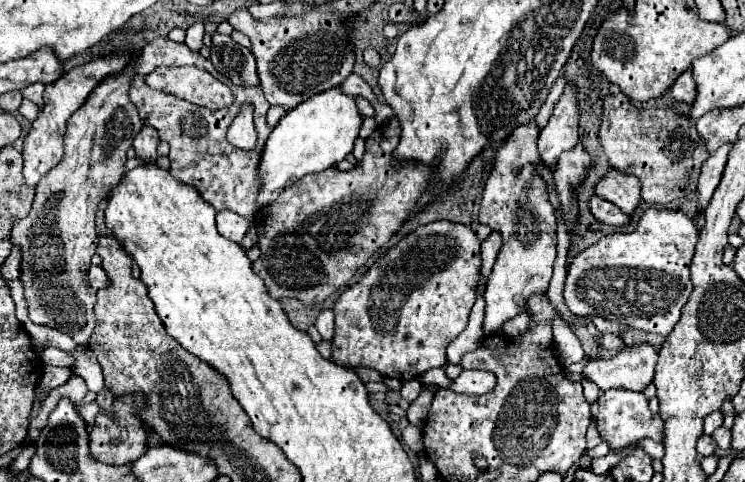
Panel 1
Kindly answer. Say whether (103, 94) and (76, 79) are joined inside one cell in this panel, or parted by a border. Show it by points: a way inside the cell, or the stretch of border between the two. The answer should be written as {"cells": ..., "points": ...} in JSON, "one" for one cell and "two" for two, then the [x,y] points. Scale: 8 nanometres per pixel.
{"cells":"two","points":[[64,135],[68,119],[86,102],[88,95],[104,77],[109,77],[127,67],[127,62],[131,60],[131,53]]}

